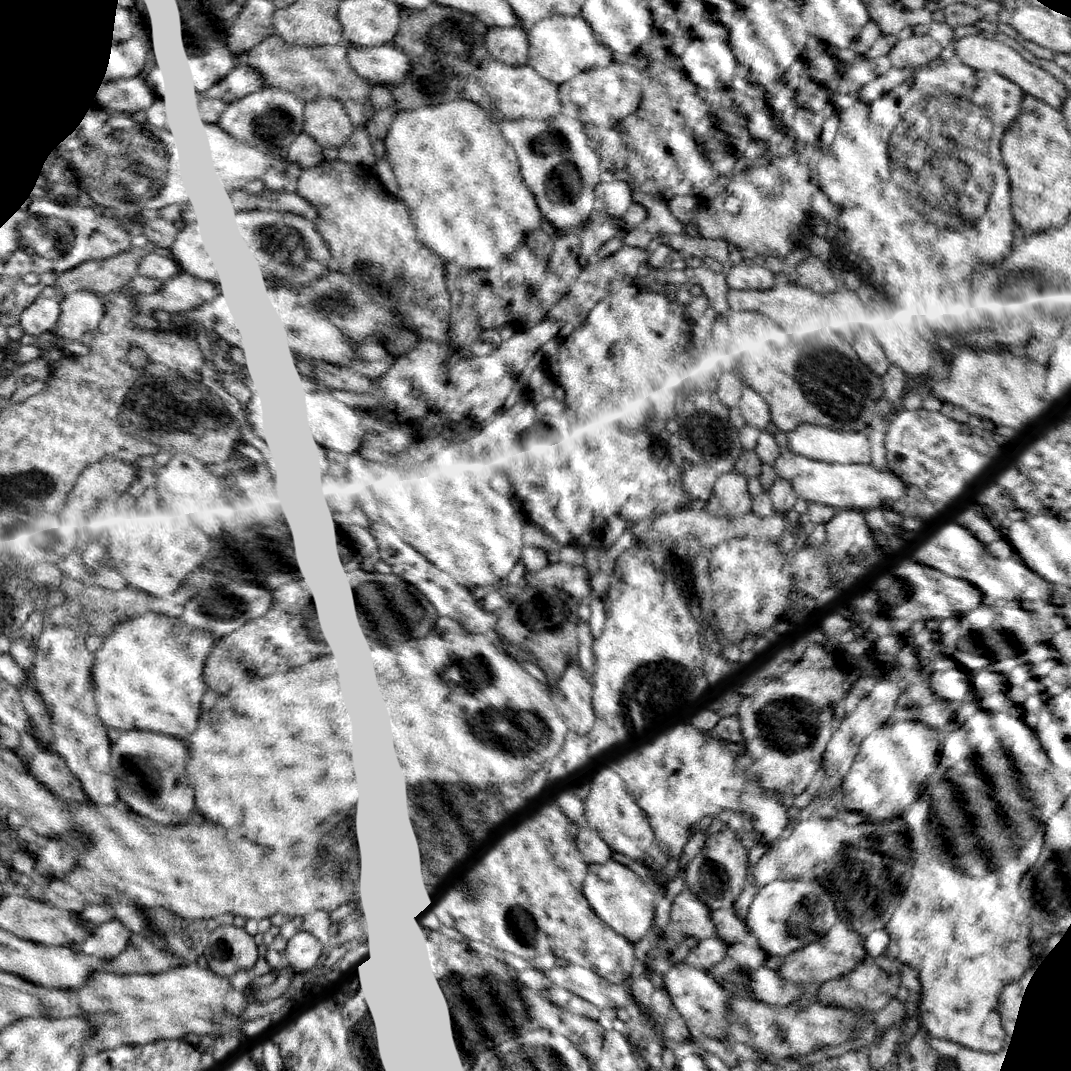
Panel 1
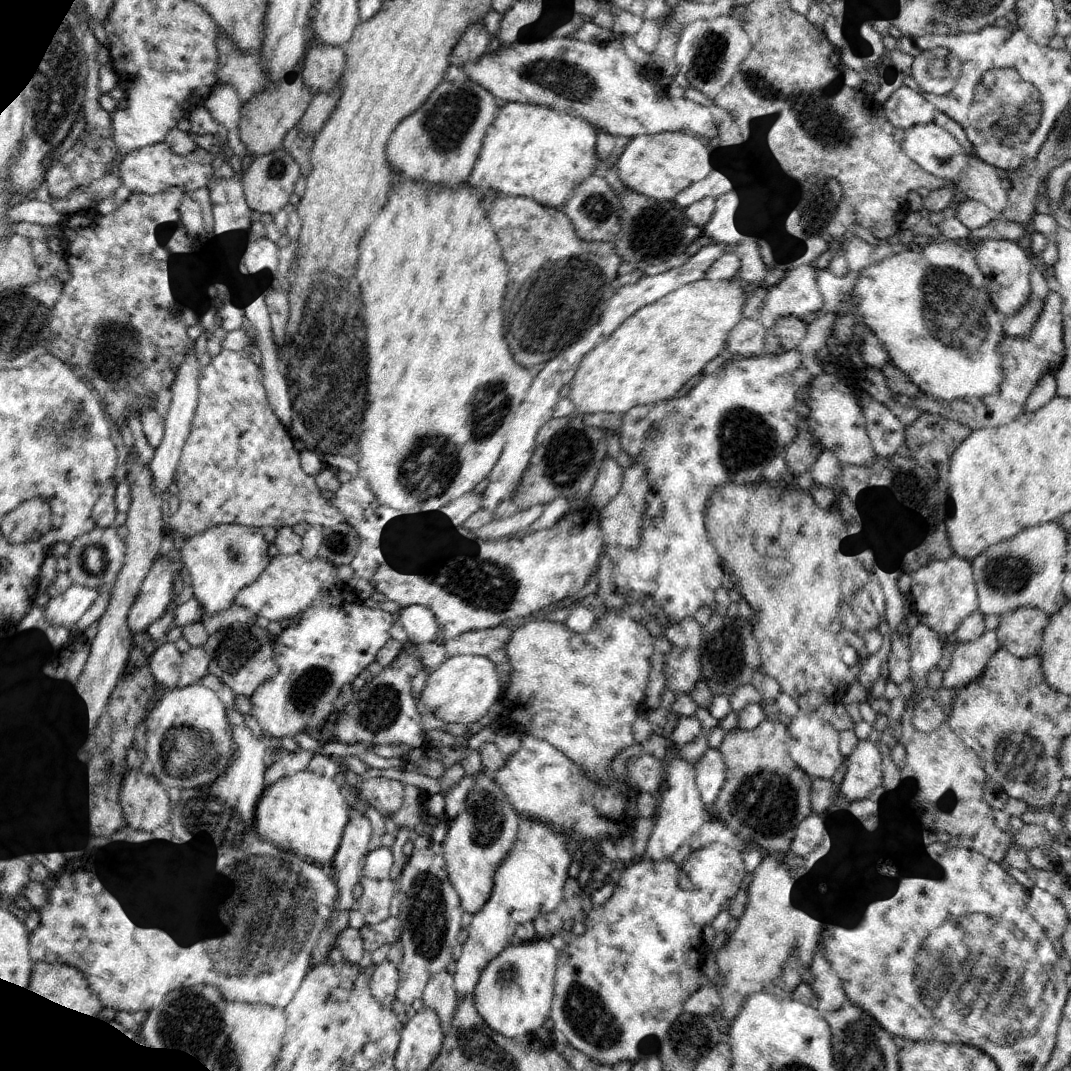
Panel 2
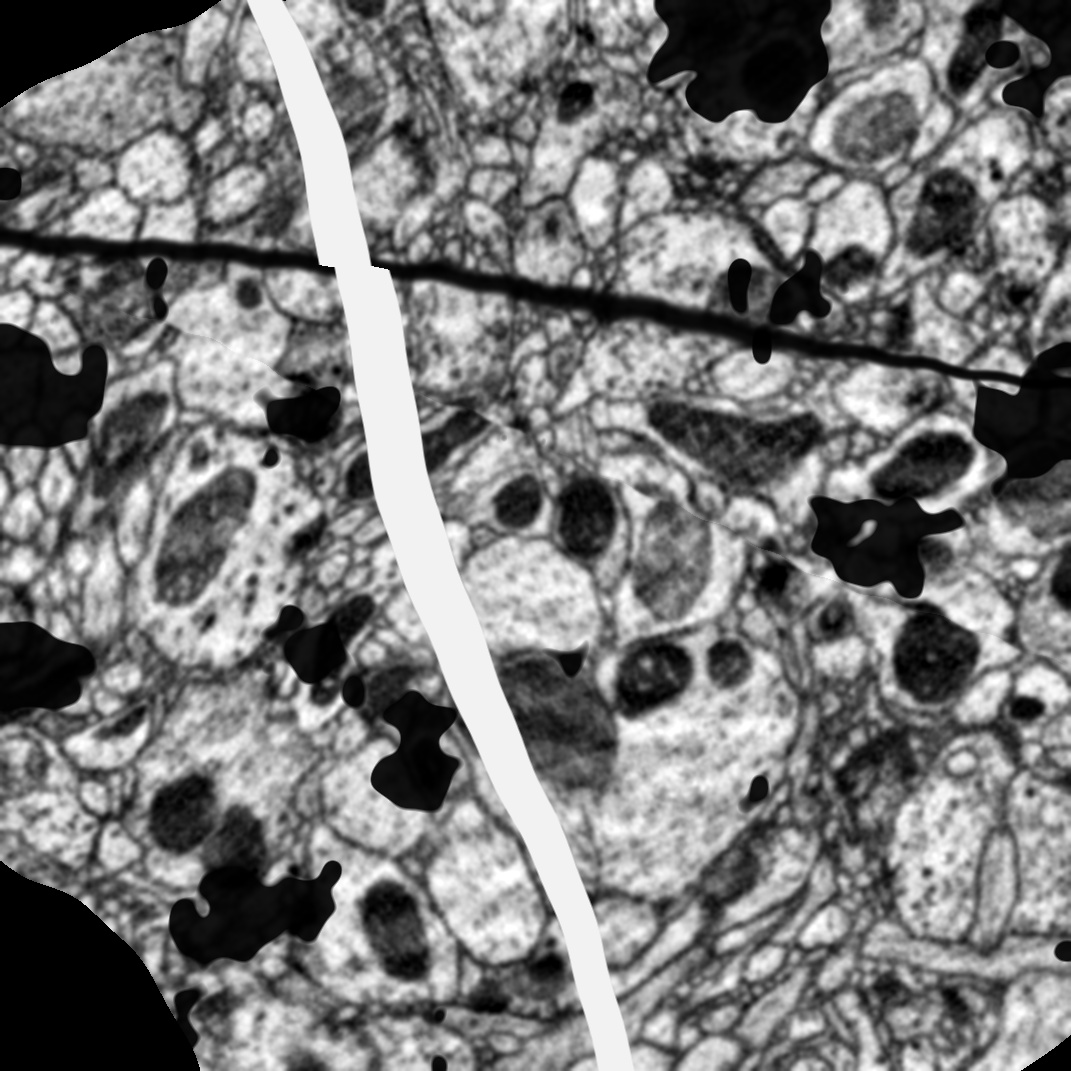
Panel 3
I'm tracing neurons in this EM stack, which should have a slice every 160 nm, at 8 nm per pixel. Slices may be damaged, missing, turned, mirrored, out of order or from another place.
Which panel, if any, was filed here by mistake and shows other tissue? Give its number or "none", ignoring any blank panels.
none

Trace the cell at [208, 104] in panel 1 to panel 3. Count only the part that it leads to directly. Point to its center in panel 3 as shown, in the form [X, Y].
[21, 517]

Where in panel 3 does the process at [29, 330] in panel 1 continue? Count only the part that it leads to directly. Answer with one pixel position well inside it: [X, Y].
[94, 796]

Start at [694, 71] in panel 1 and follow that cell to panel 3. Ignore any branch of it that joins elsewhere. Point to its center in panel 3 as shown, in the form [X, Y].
[258, 120]

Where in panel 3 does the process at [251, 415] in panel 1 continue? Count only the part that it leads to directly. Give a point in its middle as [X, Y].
[330, 570]

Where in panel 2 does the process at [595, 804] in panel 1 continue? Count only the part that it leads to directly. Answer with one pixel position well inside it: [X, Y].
[287, 585]

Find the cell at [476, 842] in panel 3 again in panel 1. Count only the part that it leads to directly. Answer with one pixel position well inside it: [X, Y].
[148, 677]

